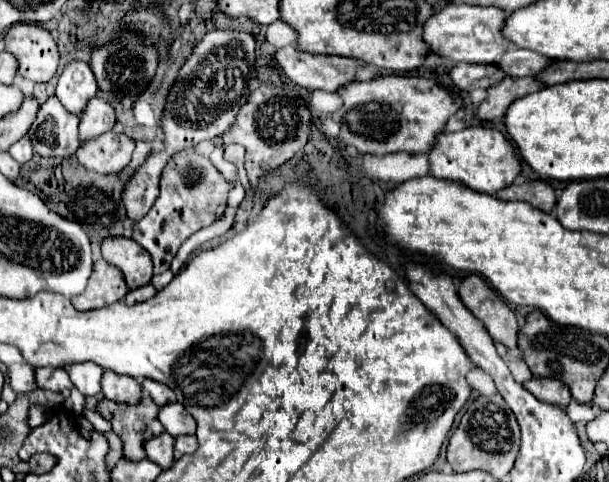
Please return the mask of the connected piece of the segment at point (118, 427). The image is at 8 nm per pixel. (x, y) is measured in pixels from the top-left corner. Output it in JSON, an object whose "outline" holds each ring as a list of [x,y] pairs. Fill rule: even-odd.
{"outline":[[[144,395],[138,405],[120,405],[110,399],[100,399],[96,403],[96,411],[112,423],[112,431],[122,439],[124,459],[128,461],[146,459],[144,443],[164,433],[164,427],[158,421],[160,407],[154,405],[148,395]]]}

